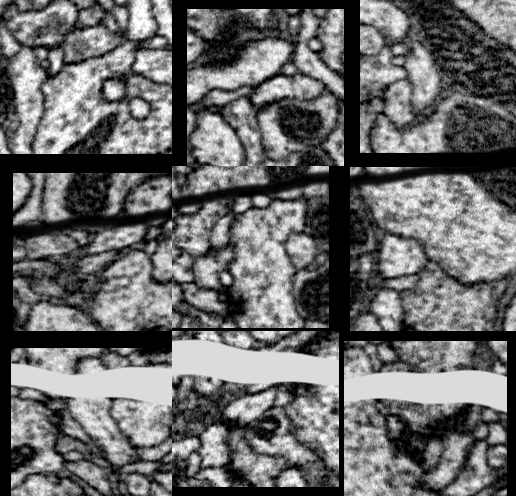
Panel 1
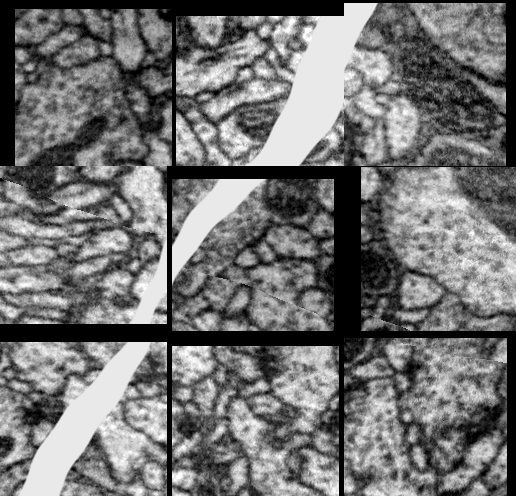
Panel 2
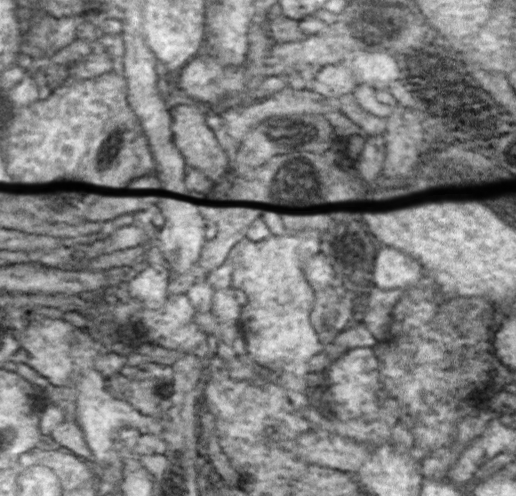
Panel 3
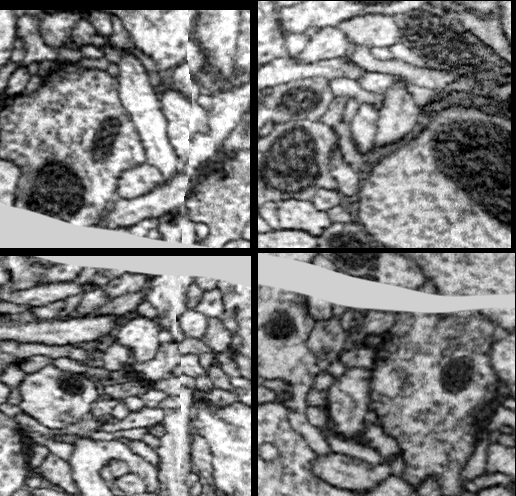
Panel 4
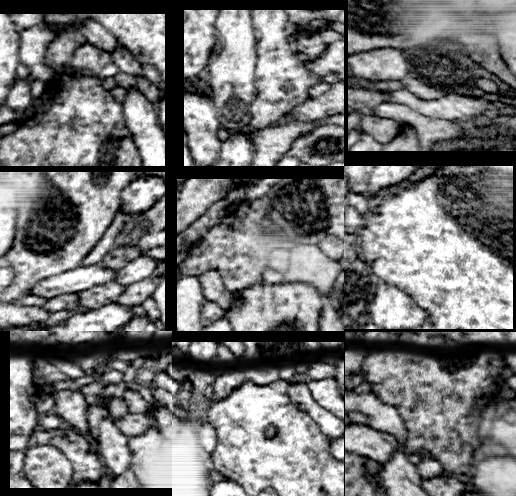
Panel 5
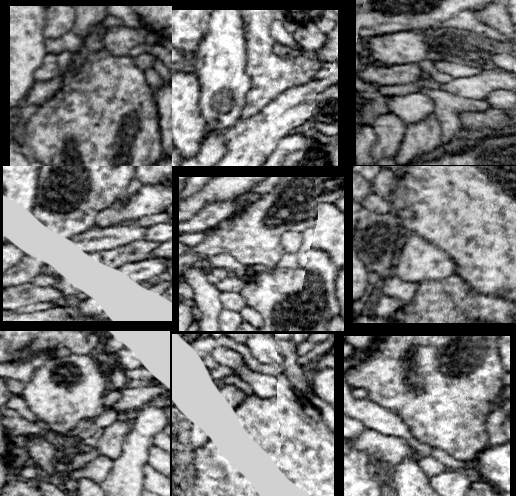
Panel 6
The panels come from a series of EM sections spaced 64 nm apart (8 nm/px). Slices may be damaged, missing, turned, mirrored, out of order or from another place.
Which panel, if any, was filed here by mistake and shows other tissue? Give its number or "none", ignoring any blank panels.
none

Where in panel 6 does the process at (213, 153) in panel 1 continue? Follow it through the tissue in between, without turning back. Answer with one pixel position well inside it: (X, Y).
(181, 91)

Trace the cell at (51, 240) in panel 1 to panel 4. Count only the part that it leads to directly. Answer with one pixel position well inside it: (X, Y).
(47, 312)

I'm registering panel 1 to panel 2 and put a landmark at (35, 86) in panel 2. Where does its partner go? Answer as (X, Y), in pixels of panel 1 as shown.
(52, 81)

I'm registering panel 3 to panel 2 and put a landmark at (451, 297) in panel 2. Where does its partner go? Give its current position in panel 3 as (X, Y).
(428, 273)

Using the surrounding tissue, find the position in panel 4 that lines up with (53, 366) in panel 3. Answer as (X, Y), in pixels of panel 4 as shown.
(44, 408)

